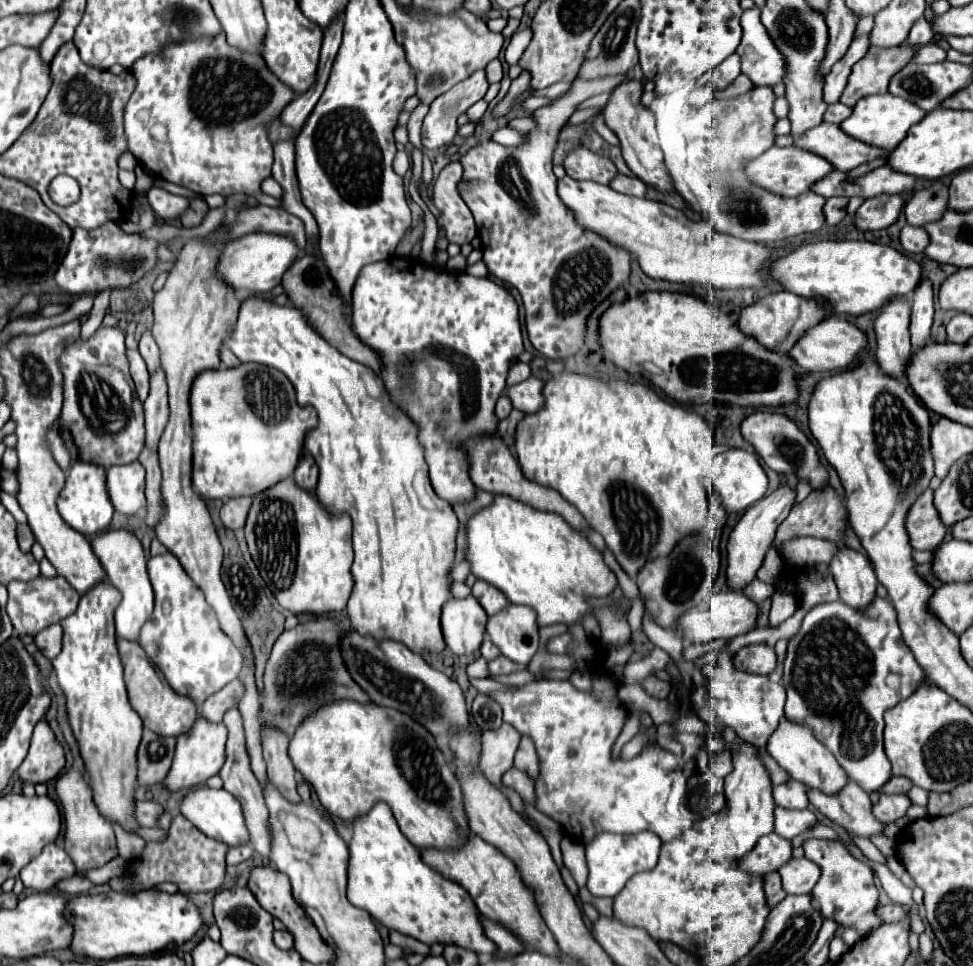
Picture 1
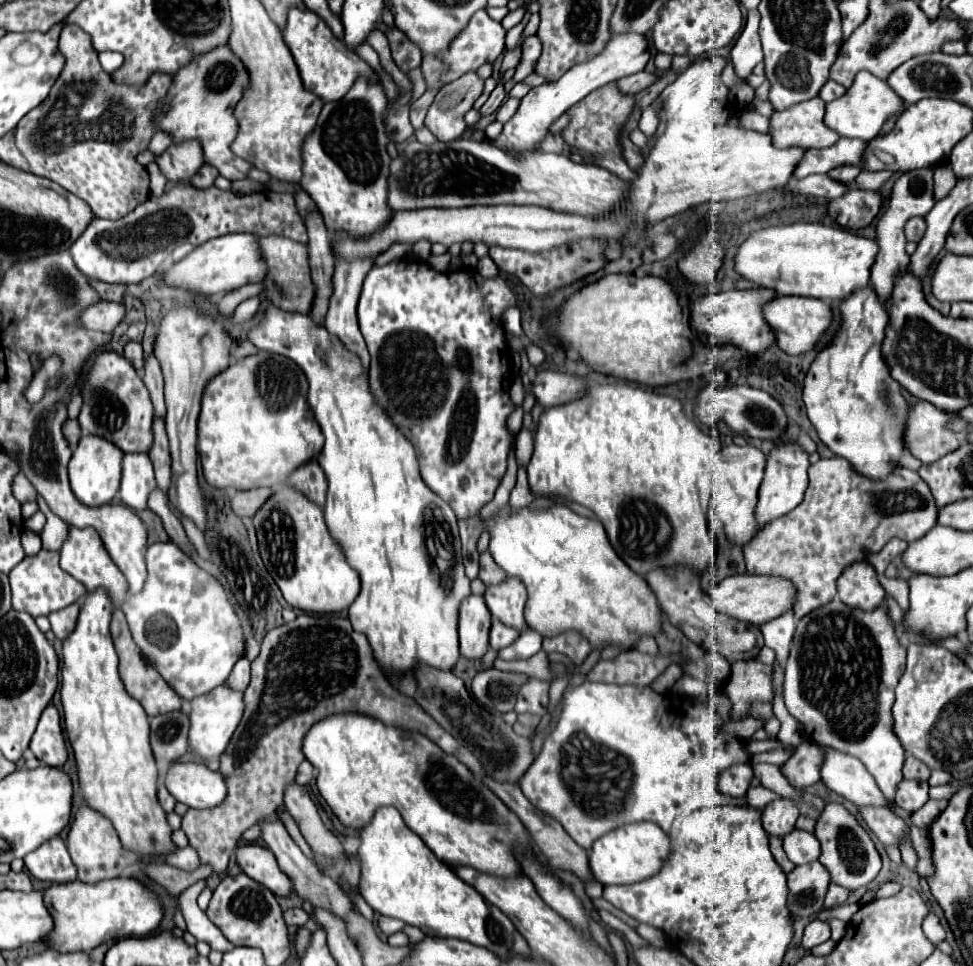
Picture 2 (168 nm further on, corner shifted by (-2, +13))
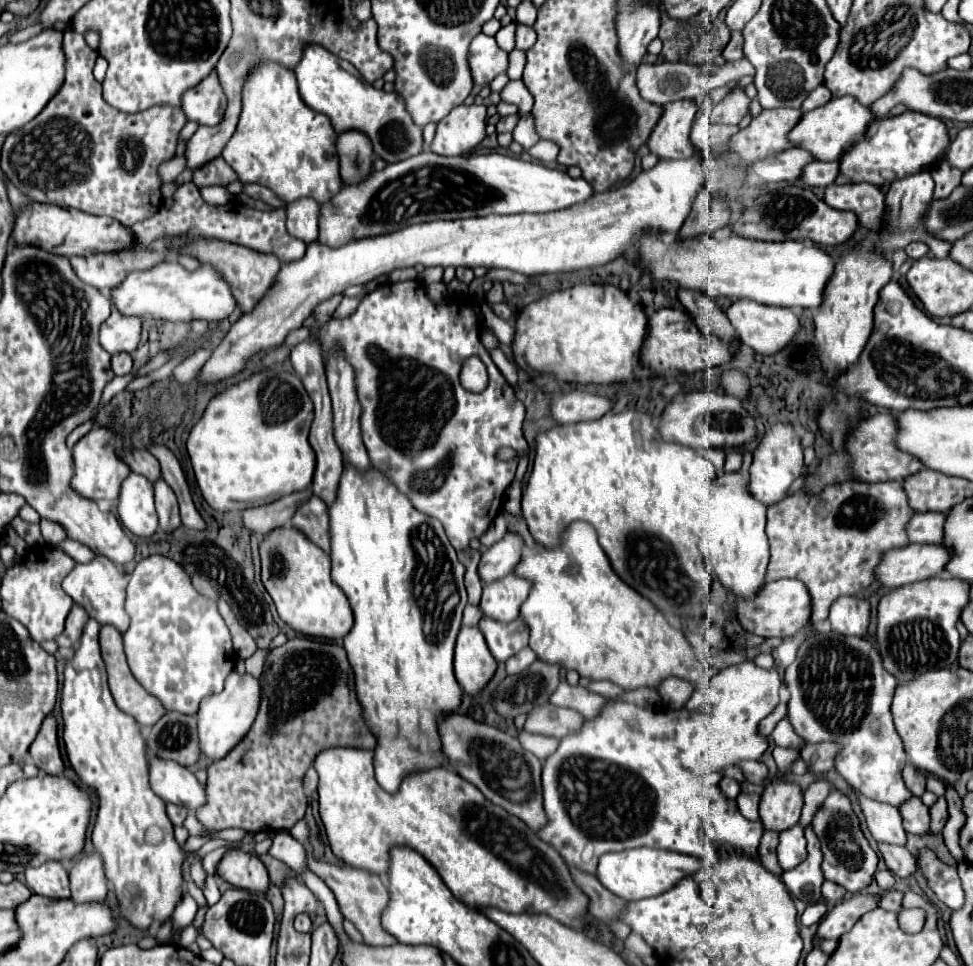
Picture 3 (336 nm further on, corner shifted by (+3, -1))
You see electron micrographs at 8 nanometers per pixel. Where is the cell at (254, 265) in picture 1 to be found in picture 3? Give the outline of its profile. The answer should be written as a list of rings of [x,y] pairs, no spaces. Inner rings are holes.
[[[176,261],[160,263],[160,267],[152,271],[132,273],[124,285],[112,291],[112,301],[124,315],[148,315],[174,323],[188,323],[192,319],[226,319],[236,309],[236,299],[232,295],[230,283],[212,265],[200,265],[196,271],[186,271]]]

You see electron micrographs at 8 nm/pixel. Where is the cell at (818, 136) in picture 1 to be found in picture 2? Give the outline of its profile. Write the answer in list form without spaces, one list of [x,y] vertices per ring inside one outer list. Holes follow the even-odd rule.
[[[819,97],[801,101],[769,117],[769,135],[777,147],[829,147],[839,135],[823,125],[825,103]]]

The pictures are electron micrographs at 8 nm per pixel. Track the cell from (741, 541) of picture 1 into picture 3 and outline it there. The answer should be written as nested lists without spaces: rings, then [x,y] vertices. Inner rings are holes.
[[[776,423],[768,429],[768,433],[754,449],[754,461],[750,467],[750,493],[766,507],[772,507],[788,497],[788,489],[802,475],[802,469],[804,461],[802,461],[802,447],[798,433],[790,425]]]

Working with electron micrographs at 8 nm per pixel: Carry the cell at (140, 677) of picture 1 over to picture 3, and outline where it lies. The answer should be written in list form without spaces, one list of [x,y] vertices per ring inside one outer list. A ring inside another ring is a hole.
[[[104,625],[102,627],[102,631],[100,631],[100,649],[102,649],[102,659],[104,659],[106,671],[108,671],[108,685],[110,685],[110,691],[112,691],[112,697],[114,697],[118,709],[132,715],[142,727],[152,727],[166,713],[166,707],[160,703],[160,699],[150,695],[134,679],[134,675],[130,673],[126,657],[124,657],[124,649],[122,649],[122,633],[114,625]]]

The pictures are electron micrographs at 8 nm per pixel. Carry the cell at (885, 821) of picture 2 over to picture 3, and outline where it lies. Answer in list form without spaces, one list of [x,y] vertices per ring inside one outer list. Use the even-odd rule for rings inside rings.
[[[878,843],[878,849],[888,865],[888,869],[898,877],[910,877],[916,873],[916,859],[914,855],[902,847],[902,845],[890,845],[890,843]]]

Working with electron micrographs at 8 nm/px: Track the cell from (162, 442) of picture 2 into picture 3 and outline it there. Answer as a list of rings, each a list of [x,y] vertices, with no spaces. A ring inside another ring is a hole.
[[[158,479],[154,481],[154,495],[156,495],[156,511],[160,517],[160,527],[164,531],[174,531],[182,521],[178,515],[178,499],[172,487],[164,479]]]

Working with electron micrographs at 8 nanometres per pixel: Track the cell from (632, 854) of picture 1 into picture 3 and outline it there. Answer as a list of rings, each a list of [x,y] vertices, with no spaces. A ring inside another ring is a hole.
[[[638,847],[638,849],[624,849],[620,853],[604,853],[598,861],[596,877],[610,893],[614,893],[626,901],[638,901],[638,899],[654,897],[654,895],[668,891],[682,877],[692,875],[700,867],[702,867],[700,859],[692,857],[692,855],[666,851],[666,849]]]

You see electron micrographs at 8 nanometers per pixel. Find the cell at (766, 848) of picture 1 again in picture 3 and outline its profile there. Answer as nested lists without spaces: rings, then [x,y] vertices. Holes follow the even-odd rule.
[[[778,779],[776,783],[766,785],[758,809],[764,829],[782,833],[794,827],[800,819],[802,803],[802,791],[798,785],[786,779]]]

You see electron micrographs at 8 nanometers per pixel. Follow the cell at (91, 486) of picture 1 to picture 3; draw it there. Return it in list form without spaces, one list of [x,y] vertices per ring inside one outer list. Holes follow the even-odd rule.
[[[104,427],[92,429],[88,435],[84,435],[74,445],[74,477],[72,477],[72,489],[90,501],[110,501],[114,503],[120,493],[120,483],[130,475],[128,467],[116,459],[116,453],[112,451],[112,435],[104,431]]]

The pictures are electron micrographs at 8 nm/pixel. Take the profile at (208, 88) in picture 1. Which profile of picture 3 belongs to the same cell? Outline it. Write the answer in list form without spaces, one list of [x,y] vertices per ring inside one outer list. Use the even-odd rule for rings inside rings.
[[[216,71],[182,95],[182,111],[186,119],[196,121],[198,125],[218,125],[224,119],[226,105],[228,99]]]

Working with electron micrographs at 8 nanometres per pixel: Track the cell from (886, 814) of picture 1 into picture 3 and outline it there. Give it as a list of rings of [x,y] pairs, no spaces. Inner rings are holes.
[[[910,797],[906,799],[900,807],[898,807],[902,821],[904,821],[904,829],[908,833],[928,833],[928,807],[922,803],[920,797]]]

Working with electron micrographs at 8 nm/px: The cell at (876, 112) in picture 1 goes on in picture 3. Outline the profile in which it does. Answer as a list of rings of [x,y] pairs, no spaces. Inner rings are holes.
[[[852,95],[838,97],[828,101],[824,107],[818,107],[814,111],[806,111],[800,119],[800,123],[792,129],[790,137],[796,145],[800,145],[806,151],[812,151],[818,161],[840,161],[840,157],[856,143],[860,143],[868,131],[868,127],[874,123],[874,113],[870,107],[862,105]]]

